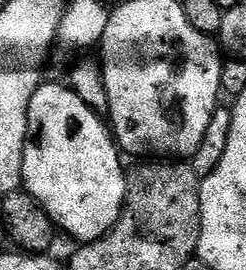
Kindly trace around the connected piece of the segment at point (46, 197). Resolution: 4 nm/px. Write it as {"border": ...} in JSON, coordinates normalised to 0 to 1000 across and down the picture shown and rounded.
{"border":[[[191,307],[163,311],[159,326],[142,333],[142,348],[118,367],[118,396],[110,400],[110,507],[93,522],[93,667],[85,674],[89,696],[134,737],[150,737],[150,752],[175,778],[183,778],[211,819],[244,852],[256,848],[289,878],[309,878],[309,896],[350,900],[358,893],[390,893],[411,885],[435,859],[463,841],[476,811],[500,778],[500,756],[516,733],[516,641],[500,626],[504,585],[492,578],[492,556],[467,533],[463,504],[443,474],[439,452],[419,448],[382,419],[390,411],[366,385],[333,378],[313,348],[293,337],[268,311],[256,315],[191,315]]]}

